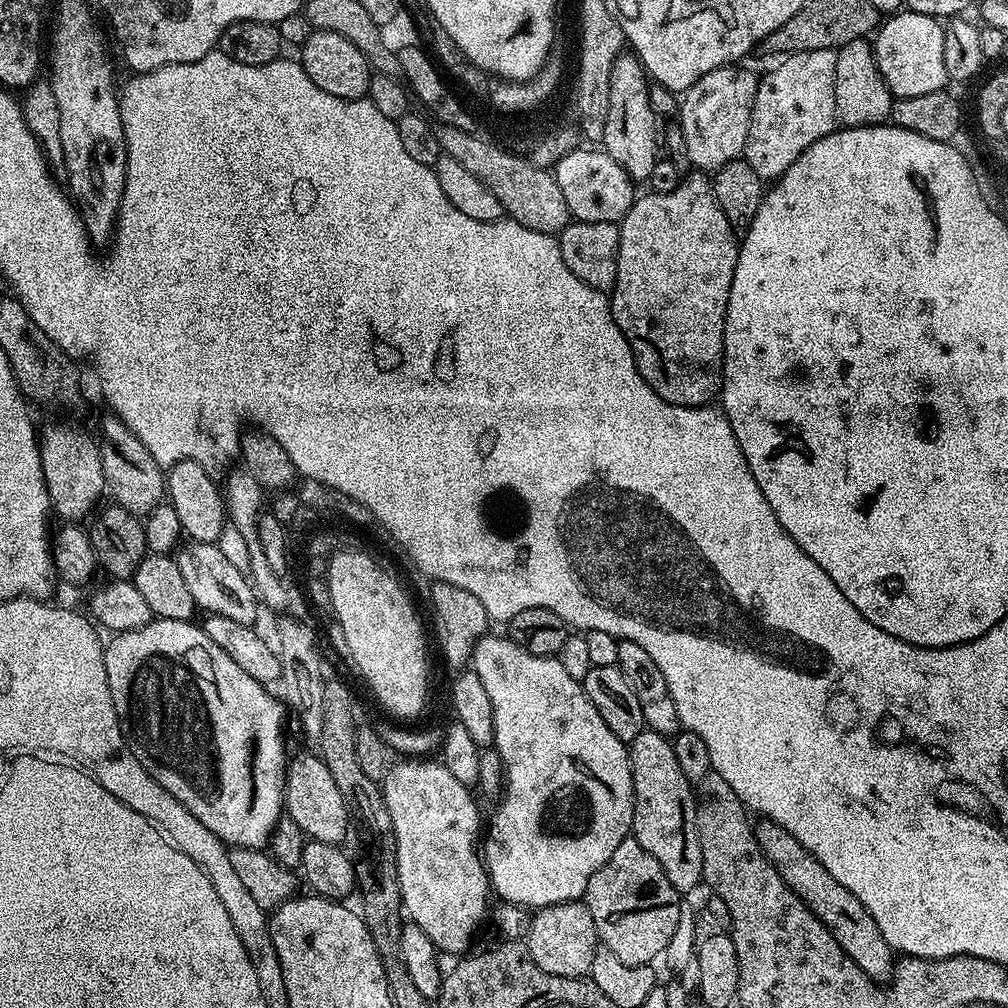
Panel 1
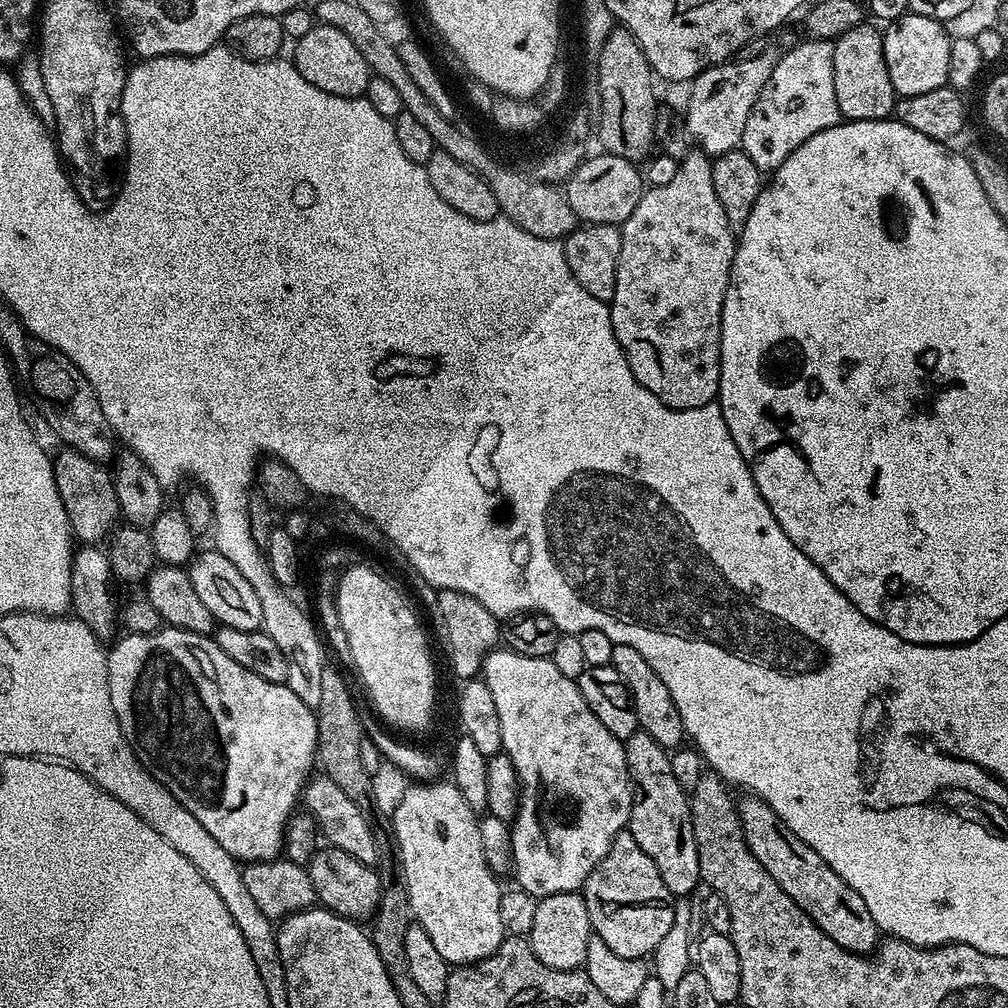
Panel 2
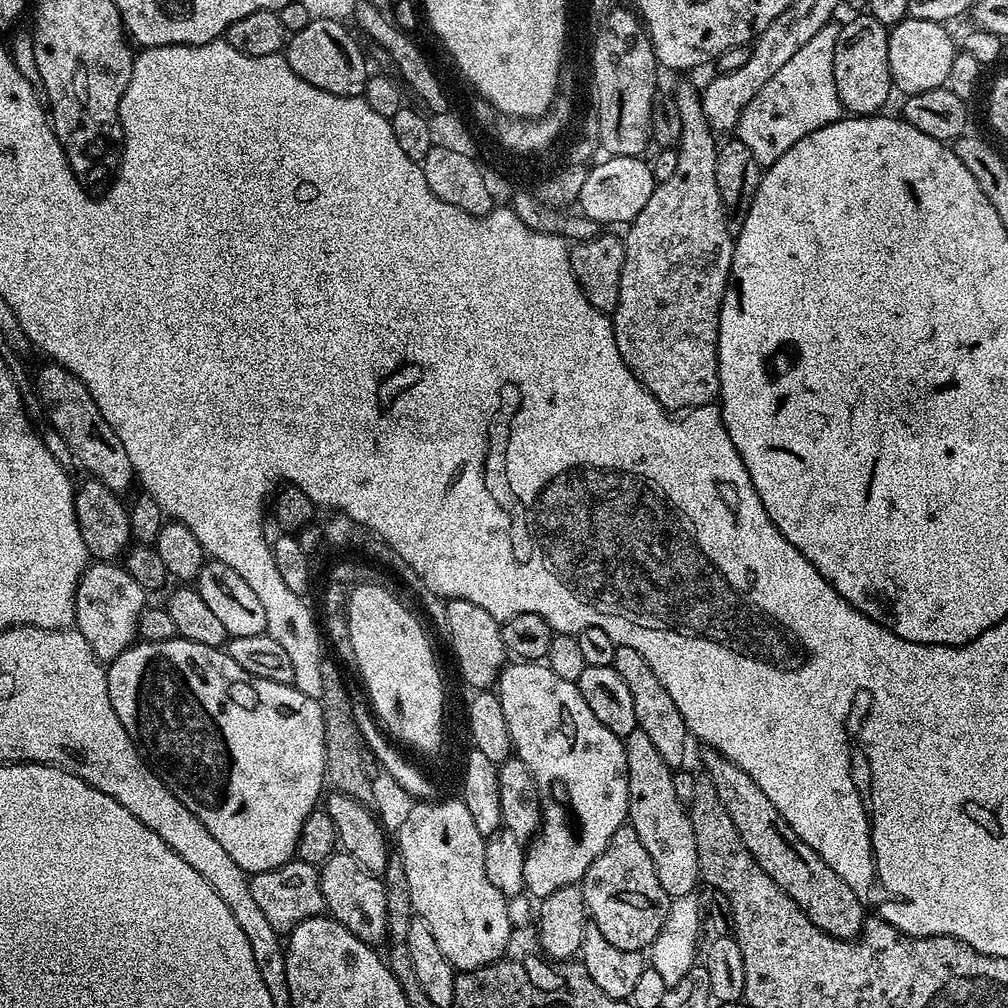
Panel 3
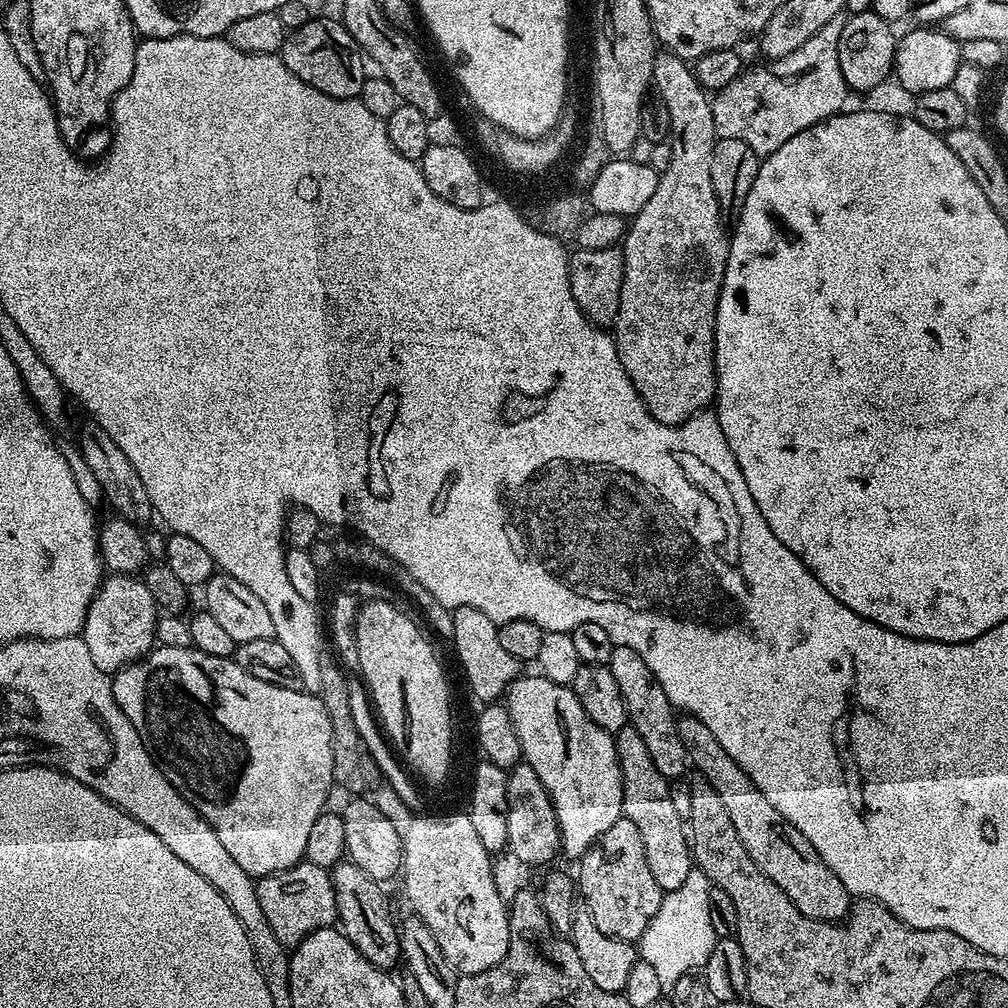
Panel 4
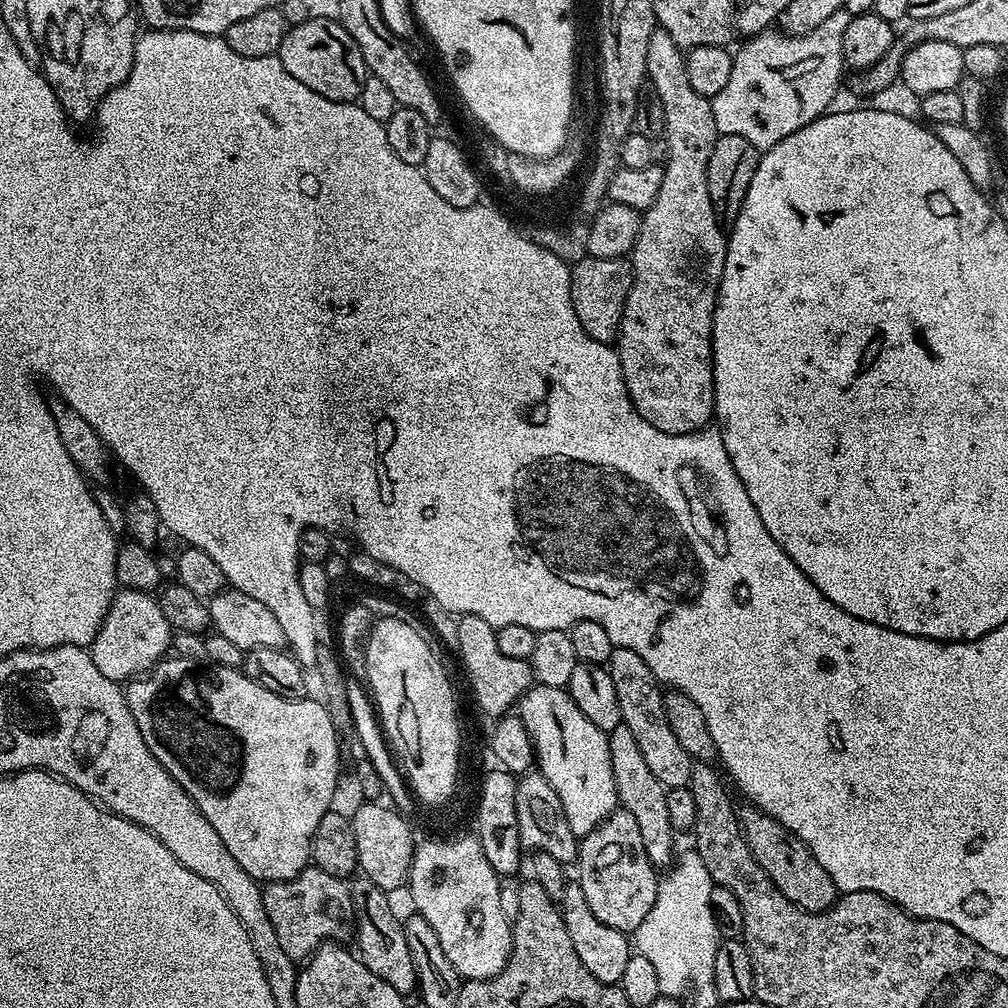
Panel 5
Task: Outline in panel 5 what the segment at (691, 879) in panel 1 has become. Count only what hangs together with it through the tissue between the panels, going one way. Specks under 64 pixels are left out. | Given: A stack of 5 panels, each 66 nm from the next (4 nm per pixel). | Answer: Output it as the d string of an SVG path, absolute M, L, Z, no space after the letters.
M621 723L608 733L608 745L610 746L610 770L614 770L614 786L619 807L629 812L634 822L638 822L638 831L642 834L642 846L646 846L646 854L653 868L667 869L674 860L674 856L672 858L674 829L670 822L670 809L666 807L668 792L664 784L658 782L654 774L650 774L650 765L642 755L642 750L634 738L634 733L630 731L630 726Z

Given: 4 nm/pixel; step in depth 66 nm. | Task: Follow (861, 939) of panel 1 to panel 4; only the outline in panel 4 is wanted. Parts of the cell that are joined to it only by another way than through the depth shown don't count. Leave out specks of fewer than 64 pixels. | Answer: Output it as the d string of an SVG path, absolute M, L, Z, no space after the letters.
M684 714L677 719L676 725L678 738L682 738L691 767L696 768L695 771L704 776L710 786L714 786L718 798L722 798L734 831L742 846L746 846L746 854L754 858L758 870L762 870L762 874L766 874L766 878L770 878L770 882L774 882L774 886L778 886L778 890L782 890L806 918L843 921L854 903L853 897L849 896L846 886L838 882L838 874L834 874L834 870L822 862L818 850L814 850L814 846L810 846L810 842L806 842L806 838L802 838L802 834L798 834L798 830L794 830L794 826L790 826L790 822L786 822L786 818L782 818L774 806L770 806L766 794L762 794L746 770L742 770L742 766L738 766L738 762L734 762L726 750L722 750L718 738L710 734L710 729L703 722Z

